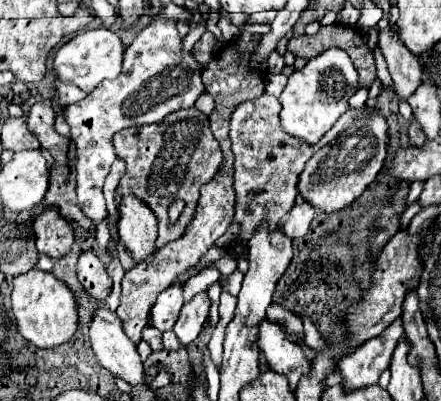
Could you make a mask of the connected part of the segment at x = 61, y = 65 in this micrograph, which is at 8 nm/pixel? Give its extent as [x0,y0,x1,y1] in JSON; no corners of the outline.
[54,27,124,91]

